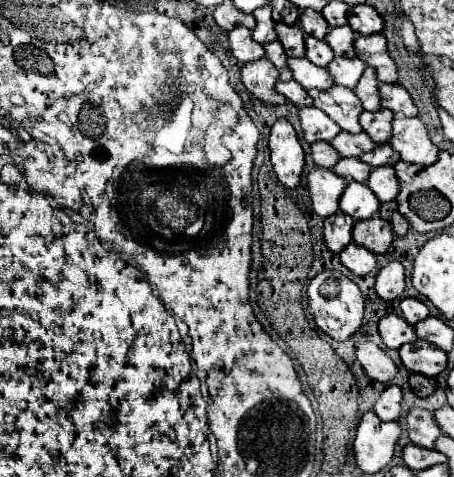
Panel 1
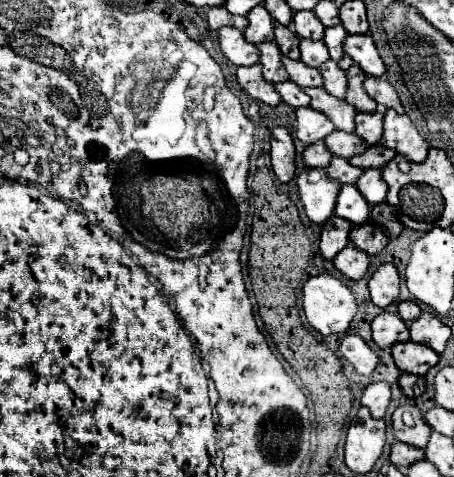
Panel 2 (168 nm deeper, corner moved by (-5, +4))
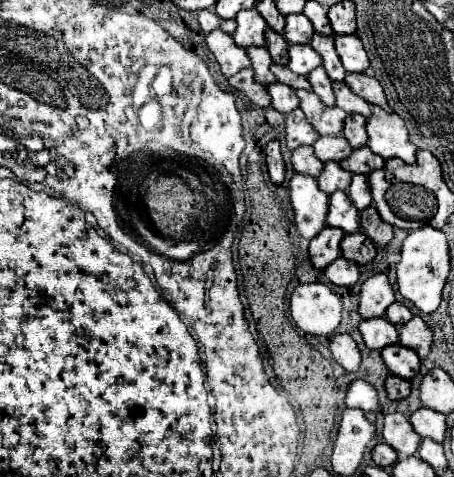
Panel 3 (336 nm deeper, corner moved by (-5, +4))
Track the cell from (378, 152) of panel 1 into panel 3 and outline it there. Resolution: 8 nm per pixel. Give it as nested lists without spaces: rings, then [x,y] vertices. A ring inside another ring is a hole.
[[[360,147],[356,149],[350,157],[340,161],[340,167],[348,173],[362,173],[368,175],[376,169],[384,169],[384,159],[376,157],[368,147]]]

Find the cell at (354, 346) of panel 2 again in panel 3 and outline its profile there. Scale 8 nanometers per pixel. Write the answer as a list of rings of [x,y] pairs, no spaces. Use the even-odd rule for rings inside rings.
[[[334,335],[330,339],[330,353],[346,371],[356,371],[360,367],[360,351],[348,335]]]

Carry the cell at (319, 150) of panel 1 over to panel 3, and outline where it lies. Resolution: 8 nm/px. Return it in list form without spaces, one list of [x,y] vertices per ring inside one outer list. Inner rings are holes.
[[[296,147],[290,155],[290,161],[296,173],[310,175],[310,177],[318,177],[324,167],[324,163],[316,159],[316,155],[312,153],[312,147]]]

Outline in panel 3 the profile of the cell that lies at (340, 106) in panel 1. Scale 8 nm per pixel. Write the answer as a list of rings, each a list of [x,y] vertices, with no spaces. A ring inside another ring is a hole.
[[[296,91],[300,99],[300,109],[304,111],[308,123],[320,133],[320,135],[340,135],[340,129],[344,127],[346,113],[336,107],[326,107],[318,101],[318,97],[312,91]]]

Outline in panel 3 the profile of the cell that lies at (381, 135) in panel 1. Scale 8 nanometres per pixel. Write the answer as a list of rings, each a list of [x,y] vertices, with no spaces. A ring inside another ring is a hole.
[[[352,113],[352,115],[346,115],[344,119],[344,129],[342,129],[342,135],[346,137],[346,141],[358,149],[358,147],[364,147],[364,141],[368,139],[366,133],[364,133],[364,117]]]

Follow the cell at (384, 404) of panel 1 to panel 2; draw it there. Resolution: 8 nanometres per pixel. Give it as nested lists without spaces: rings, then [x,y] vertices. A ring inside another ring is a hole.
[[[372,383],[364,389],[362,395],[362,405],[366,405],[372,413],[372,417],[382,419],[386,415],[386,409],[390,405],[390,385],[388,383]]]

